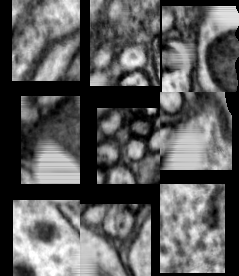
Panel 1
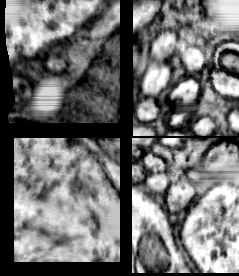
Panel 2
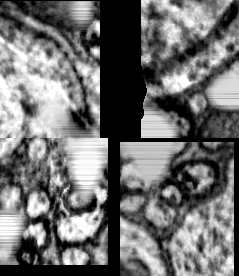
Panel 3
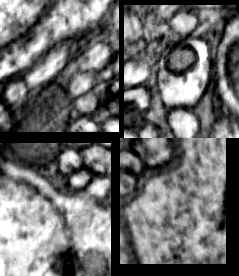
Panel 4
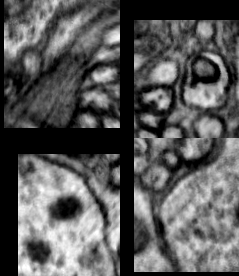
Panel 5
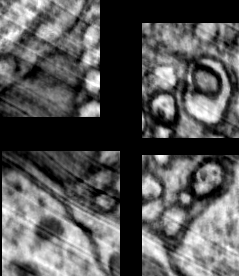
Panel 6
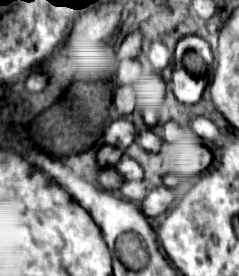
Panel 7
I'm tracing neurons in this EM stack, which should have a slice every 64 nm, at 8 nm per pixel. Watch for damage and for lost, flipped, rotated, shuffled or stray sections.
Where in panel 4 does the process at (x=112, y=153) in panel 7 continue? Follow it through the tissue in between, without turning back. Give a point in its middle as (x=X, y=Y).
(x=70, y=161)

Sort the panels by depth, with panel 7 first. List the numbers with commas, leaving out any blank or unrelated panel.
7, 2, 6, 5, 1, 3, 4

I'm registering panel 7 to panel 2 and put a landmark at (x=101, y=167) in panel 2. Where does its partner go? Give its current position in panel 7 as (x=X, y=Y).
(x=64, y=189)

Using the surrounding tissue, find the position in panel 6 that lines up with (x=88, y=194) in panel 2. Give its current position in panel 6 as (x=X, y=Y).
(x=53, y=233)

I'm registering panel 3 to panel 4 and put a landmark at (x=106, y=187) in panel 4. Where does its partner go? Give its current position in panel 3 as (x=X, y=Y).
(x=137, y=204)

